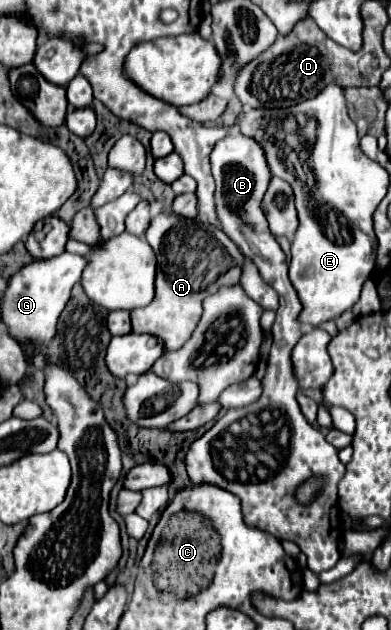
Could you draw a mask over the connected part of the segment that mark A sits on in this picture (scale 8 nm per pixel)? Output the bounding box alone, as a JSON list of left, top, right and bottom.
[131,213,245,351]

